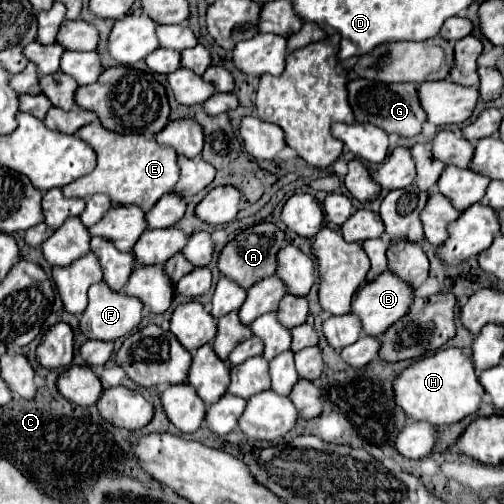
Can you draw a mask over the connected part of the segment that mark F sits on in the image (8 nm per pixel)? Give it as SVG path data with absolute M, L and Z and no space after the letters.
M98 282L88 290L88 308L84 310L80 328L88 338L116 340L120 336L128 336L130 332L134 332L140 326L142 316L144 316L144 304L138 298L128 296L124 292L114 292L108 288L106 282Z

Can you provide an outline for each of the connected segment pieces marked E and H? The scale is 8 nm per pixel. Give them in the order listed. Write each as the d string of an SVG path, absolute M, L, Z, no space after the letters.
M92 122L80 128L80 136L96 150L98 166L90 174L62 188L64 196L90 198L98 192L104 192L114 204L138 204L140 208L144 208L144 212L148 212L164 194L174 190L180 178L176 150L158 144L154 138L144 138L142 134L108 132L100 122Z
M444 348L432 356L412 362L404 372L400 372L398 380L394 382L394 392L398 406L402 406L412 420L426 420L438 428L476 414L486 394L474 370L472 352L462 348Z

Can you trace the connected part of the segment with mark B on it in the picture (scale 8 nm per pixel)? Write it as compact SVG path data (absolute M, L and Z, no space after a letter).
M386 270L380 276L376 276L372 282L366 282L352 300L352 312L360 316L362 330L370 336L382 336L392 324L396 324L400 318L404 318L410 312L410 304L414 302L414 288L394 276L394 272Z

